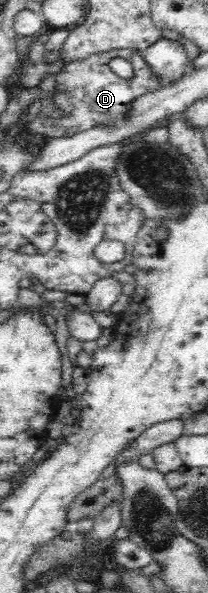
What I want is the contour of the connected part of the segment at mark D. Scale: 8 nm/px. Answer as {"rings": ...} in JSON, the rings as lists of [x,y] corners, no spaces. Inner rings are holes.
{"rings":[[[113,49],[103,53],[93,53],[83,60],[74,60],[61,66],[54,75],[56,87],[53,91],[53,106],[61,109],[59,117],[49,117],[38,113],[34,120],[27,124],[29,133],[43,133],[47,137],[70,136],[92,127],[118,124],[129,111],[135,99],[159,91],[171,84],[163,84],[147,64],[143,53],[132,49]],[[116,57],[131,63],[133,75],[129,79],[122,79],[111,70],[109,62]]]}

